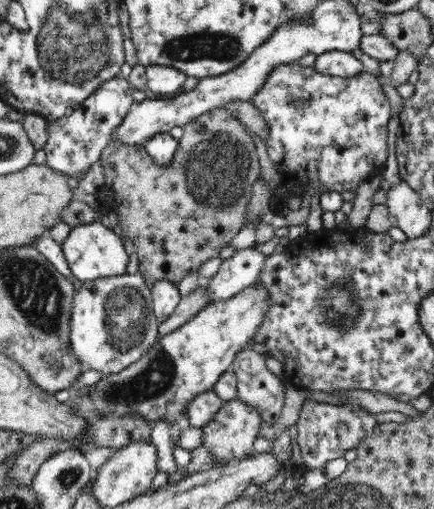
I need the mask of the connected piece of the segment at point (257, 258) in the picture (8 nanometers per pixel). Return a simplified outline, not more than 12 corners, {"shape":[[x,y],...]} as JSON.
{"shape":[[256,246],[236,250],[208,281],[208,303],[256,283],[267,258]]}

